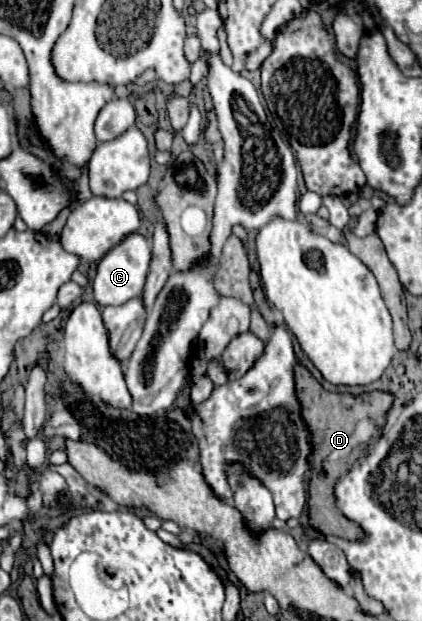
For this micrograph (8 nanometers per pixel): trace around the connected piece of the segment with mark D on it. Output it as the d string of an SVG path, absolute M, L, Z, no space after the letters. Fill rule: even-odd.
M295 363L295 391L301 403L301 413L307 429L311 429L311 461L309 461L309 525L323 535L337 535L343 539L361 539L363 531L359 525L349 521L335 507L333 487L339 477L343 477L357 457L363 457L375 439L381 435L381 427L385 425L385 415L391 407L393 397L389 393L373 391L359 397L351 397L347 393L327 393L313 379L313 375L299 363ZM341 401L343 401L343 417L341 417Z

